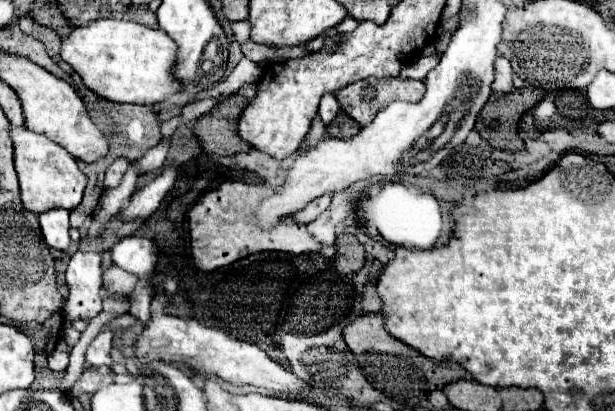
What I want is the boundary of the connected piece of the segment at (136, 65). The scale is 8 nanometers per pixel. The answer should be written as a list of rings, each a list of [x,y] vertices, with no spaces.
[[[94,20],[86,26],[76,26],[62,40],[60,56],[82,78],[84,86],[110,102],[128,102],[150,106],[170,94],[182,92],[182,84],[172,76],[176,44],[162,30],[152,30],[136,22],[124,20]]]

